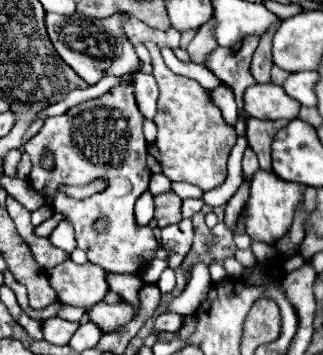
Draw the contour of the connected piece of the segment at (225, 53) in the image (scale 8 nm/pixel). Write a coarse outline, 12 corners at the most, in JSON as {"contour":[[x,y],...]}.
{"contour":[[258,39],[238,51],[218,47],[204,63],[234,89],[238,115],[244,92],[256,83],[250,59]]}

